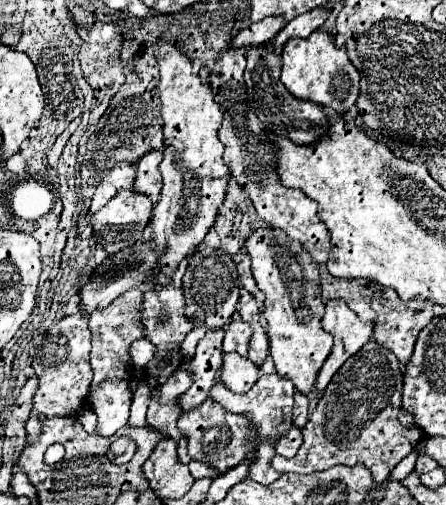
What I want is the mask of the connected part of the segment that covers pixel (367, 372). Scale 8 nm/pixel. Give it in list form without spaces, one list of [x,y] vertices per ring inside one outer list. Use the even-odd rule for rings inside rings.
[[[371,339],[361,347],[361,351],[345,361],[325,389],[317,409],[303,429],[305,441],[299,453],[291,459],[276,454],[271,459],[271,467],[279,473],[313,473],[335,465],[353,467],[355,463],[363,463],[373,473],[375,483],[387,481],[393,467],[423,439],[423,431],[419,427],[407,429],[397,423],[401,391],[403,375],[397,357]]]

